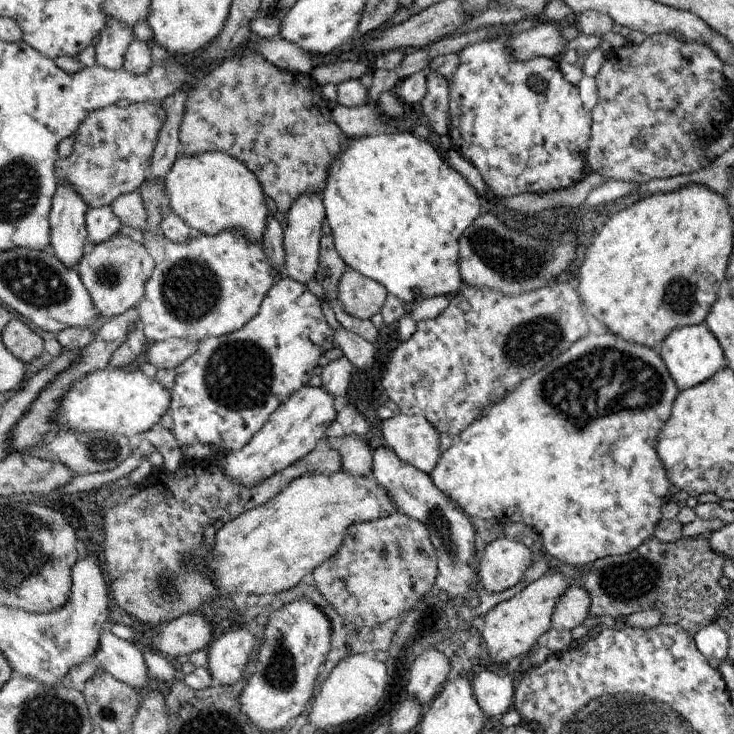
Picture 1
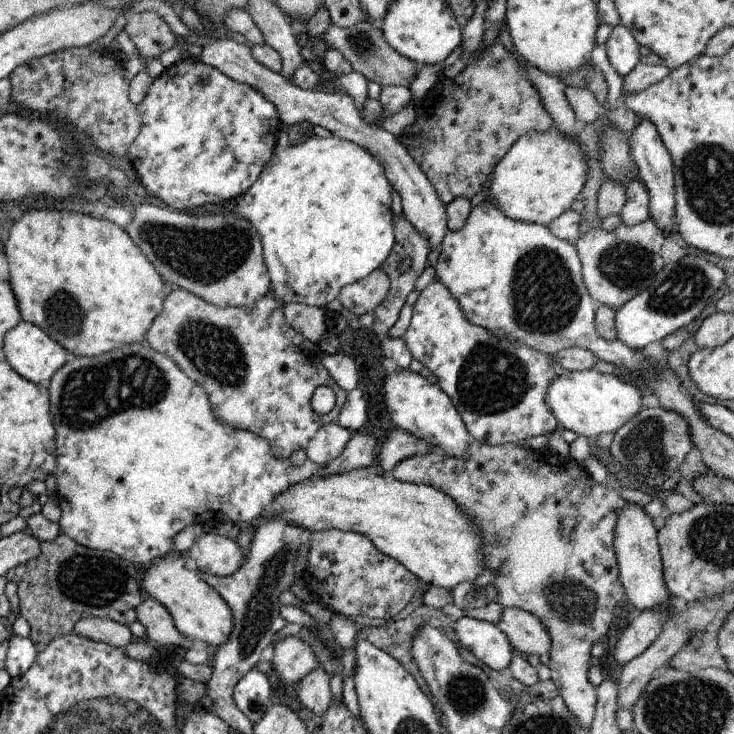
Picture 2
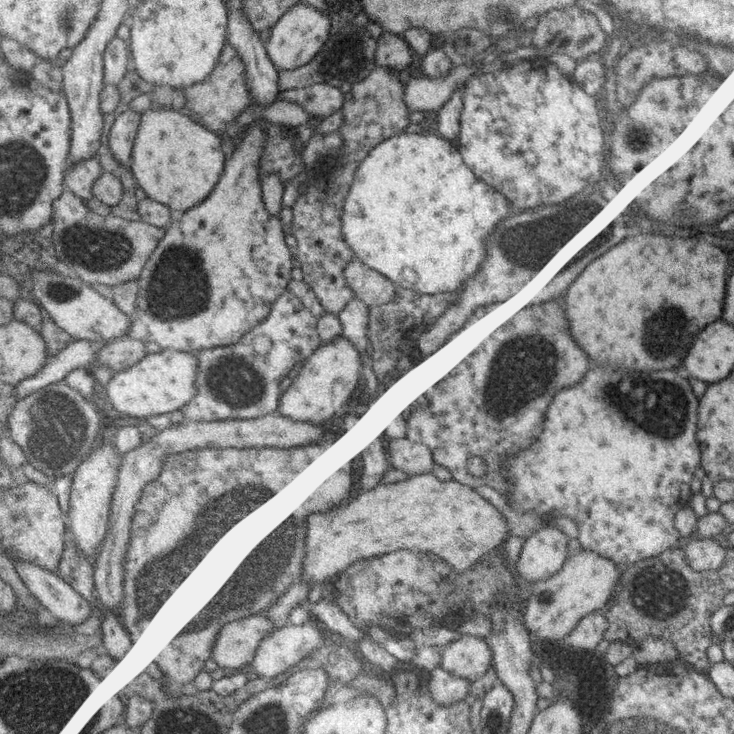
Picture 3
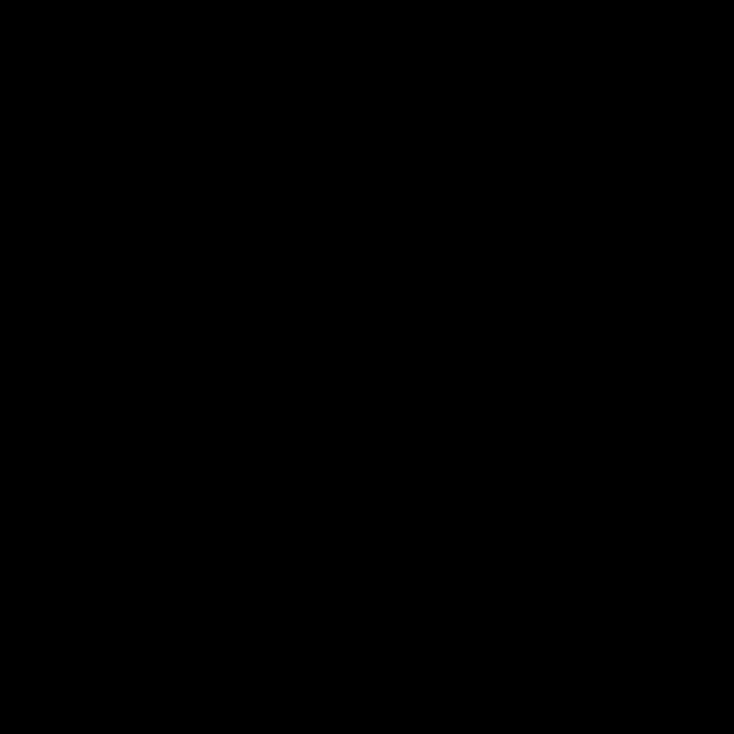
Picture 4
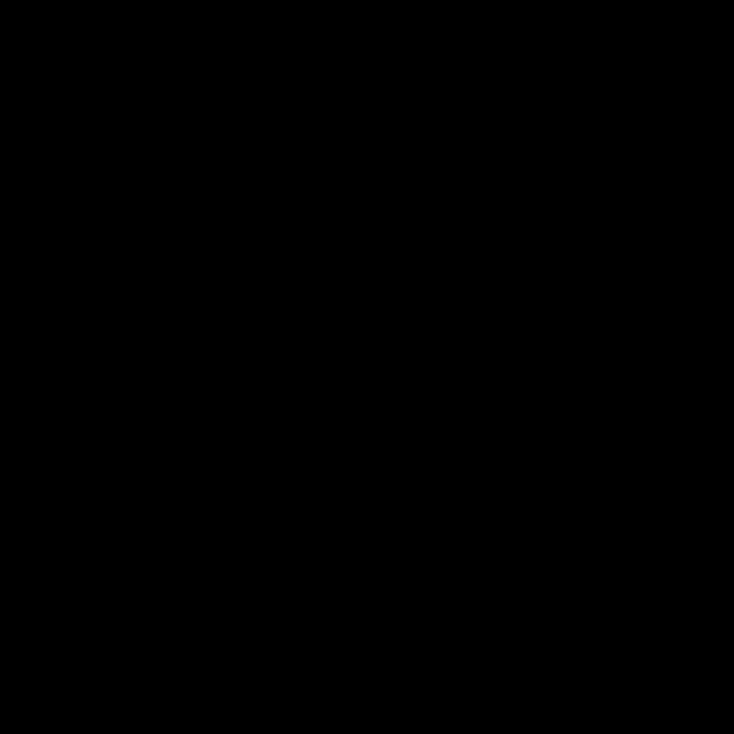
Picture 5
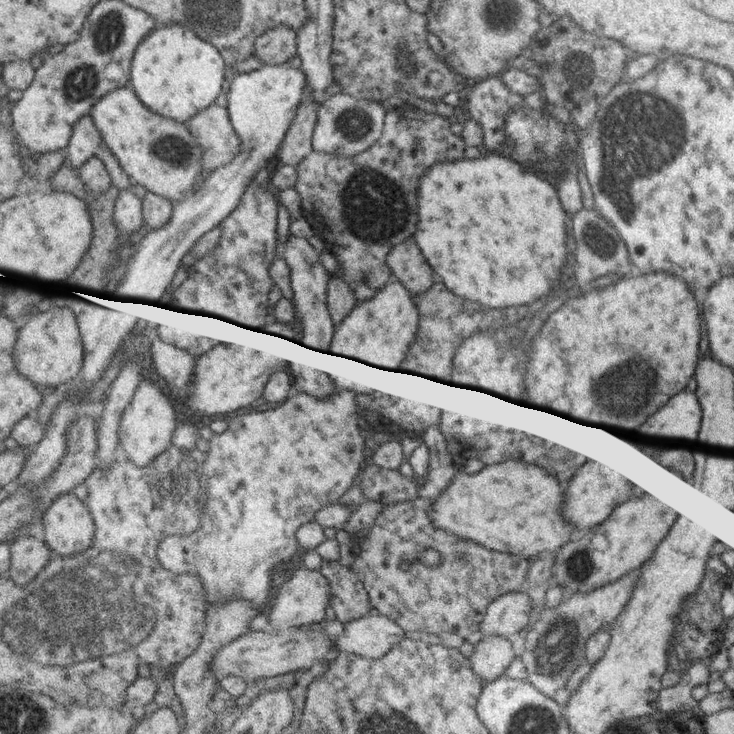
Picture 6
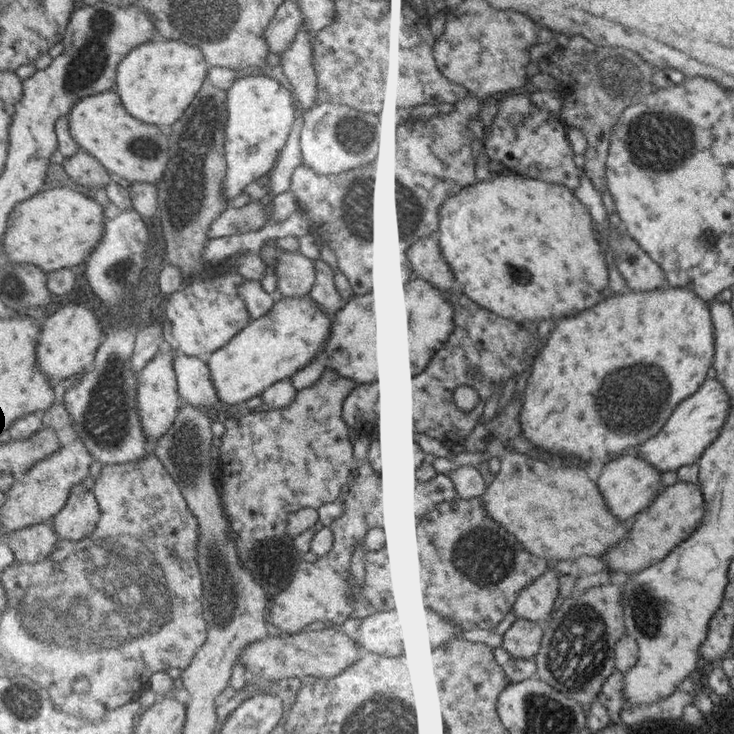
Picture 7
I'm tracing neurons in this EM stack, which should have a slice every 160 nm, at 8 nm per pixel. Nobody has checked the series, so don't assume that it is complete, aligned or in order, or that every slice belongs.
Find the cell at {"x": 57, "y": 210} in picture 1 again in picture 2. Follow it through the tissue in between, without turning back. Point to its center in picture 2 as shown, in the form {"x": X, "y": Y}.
{"x": 647, "y": 153}

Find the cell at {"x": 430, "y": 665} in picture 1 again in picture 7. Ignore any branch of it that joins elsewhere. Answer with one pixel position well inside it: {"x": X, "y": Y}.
{"x": 535, "y": 603}

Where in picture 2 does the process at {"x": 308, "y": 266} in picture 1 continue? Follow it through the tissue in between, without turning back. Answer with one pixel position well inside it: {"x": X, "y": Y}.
{"x": 335, "y": 112}

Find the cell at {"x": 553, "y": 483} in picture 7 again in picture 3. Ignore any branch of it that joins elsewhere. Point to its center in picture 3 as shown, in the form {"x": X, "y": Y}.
{"x": 425, "y": 515}

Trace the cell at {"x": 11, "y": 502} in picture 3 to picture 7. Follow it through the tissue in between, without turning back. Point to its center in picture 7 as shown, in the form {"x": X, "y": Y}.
{"x": 78, "y": 519}

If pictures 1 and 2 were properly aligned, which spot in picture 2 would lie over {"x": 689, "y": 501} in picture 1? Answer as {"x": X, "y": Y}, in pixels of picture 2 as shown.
{"x": 44, "y": 501}

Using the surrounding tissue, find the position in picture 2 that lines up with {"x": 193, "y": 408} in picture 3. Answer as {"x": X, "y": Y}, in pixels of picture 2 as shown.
{"x": 529, "y": 419}

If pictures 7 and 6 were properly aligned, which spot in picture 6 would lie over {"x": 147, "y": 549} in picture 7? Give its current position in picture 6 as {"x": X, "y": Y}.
{"x": 151, "y": 555}

